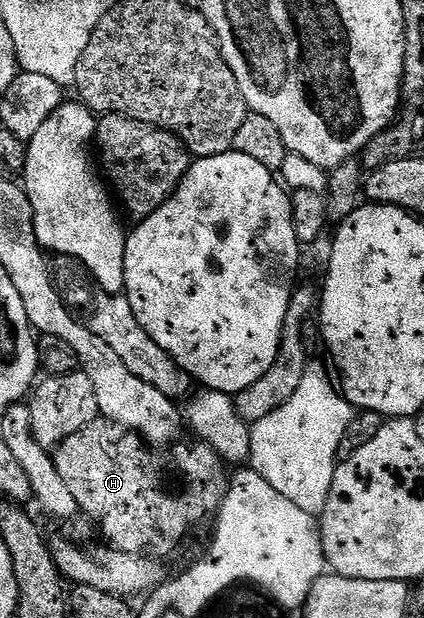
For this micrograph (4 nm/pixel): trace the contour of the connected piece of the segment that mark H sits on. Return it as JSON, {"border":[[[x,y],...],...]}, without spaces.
{"border":[[[100,417],[73,433],[73,437],[65,437],[65,441],[54,448],[53,458],[61,481],[65,481],[65,489],[73,493],[73,501],[77,501],[80,512],[84,516],[87,514],[103,530],[114,550],[130,555],[164,557],[178,549],[179,542],[194,529],[195,523],[210,520],[227,496],[229,471],[222,457],[207,443],[183,442],[176,441],[158,451],[134,431]]]}

